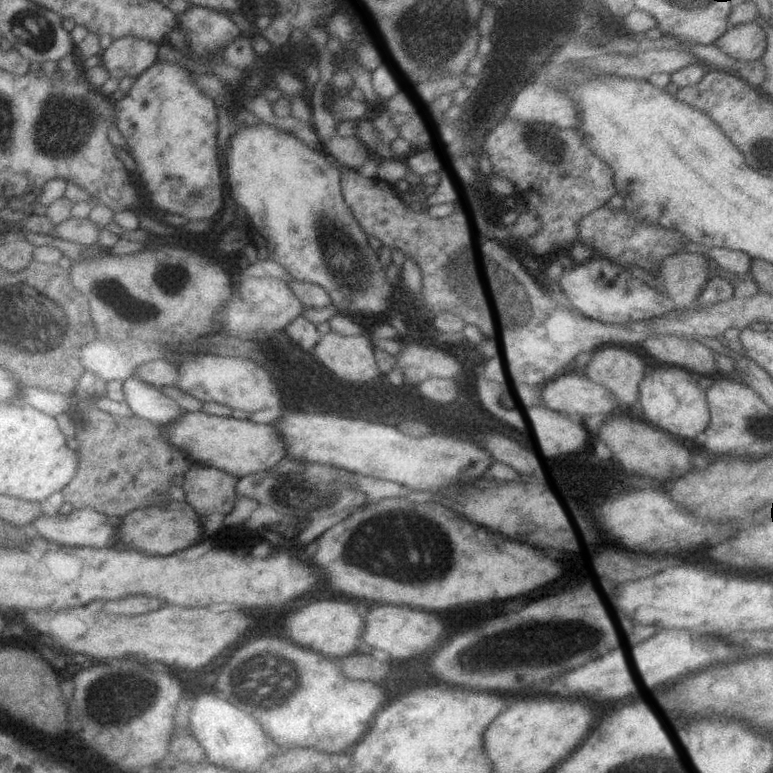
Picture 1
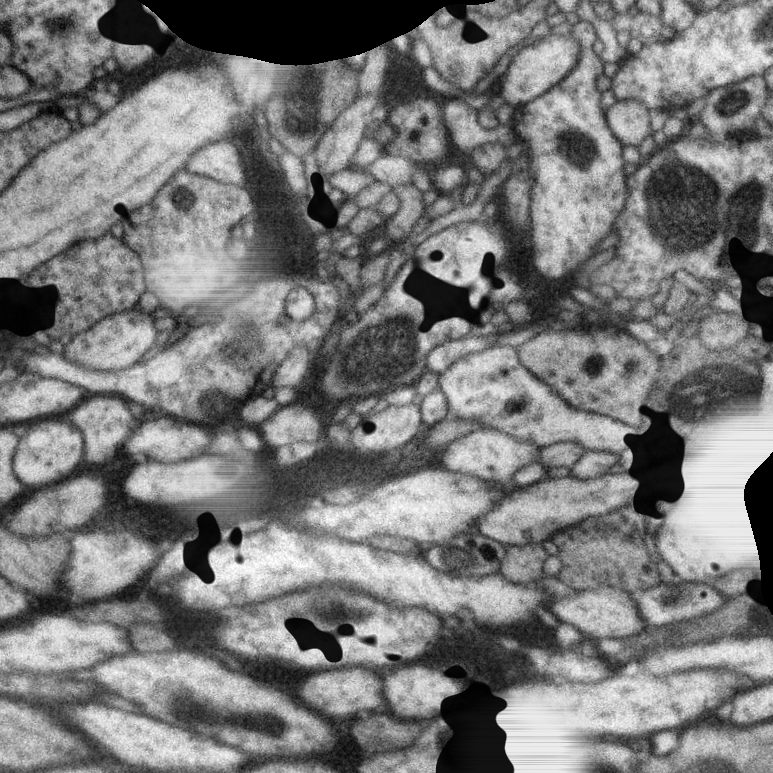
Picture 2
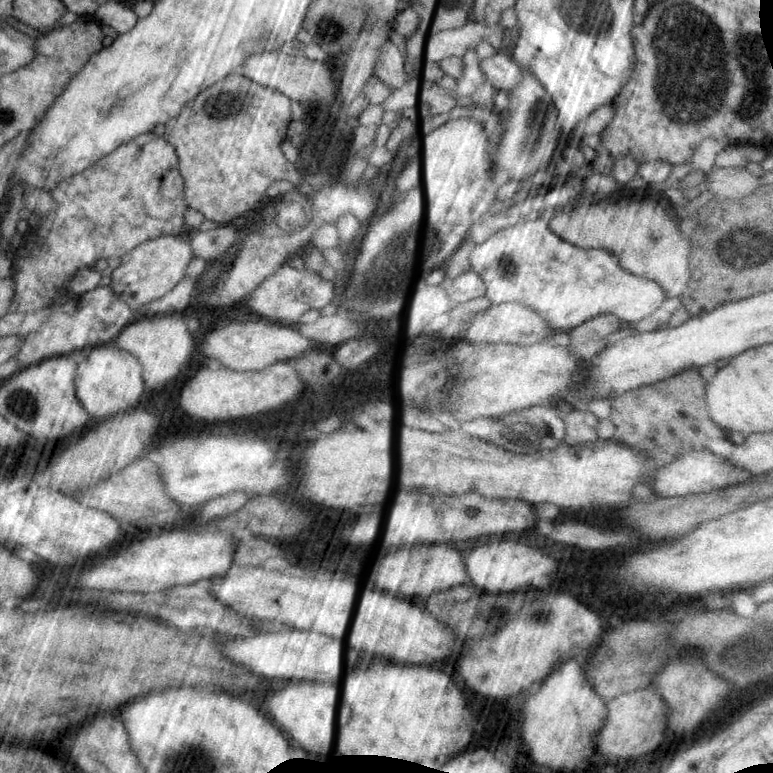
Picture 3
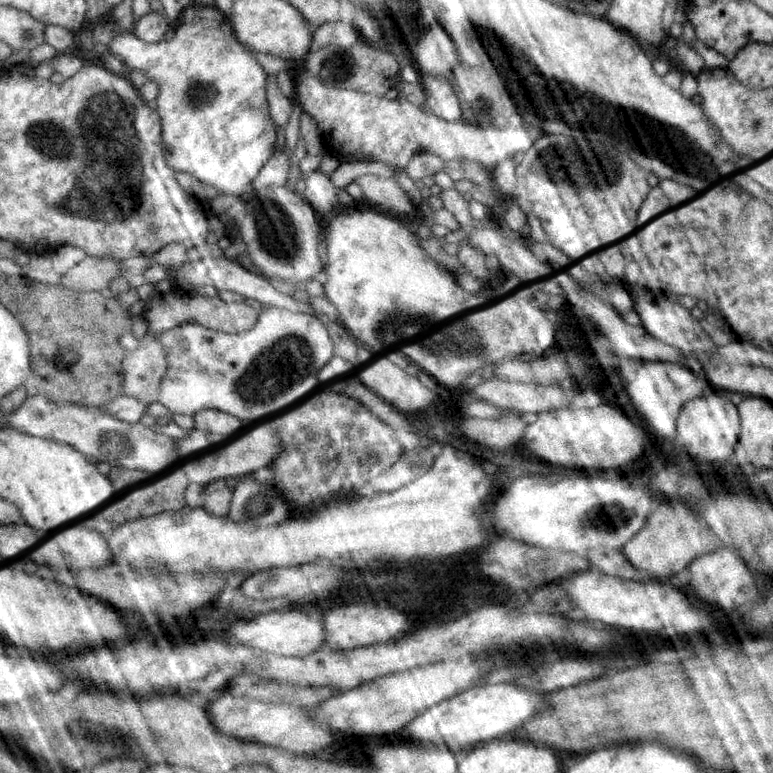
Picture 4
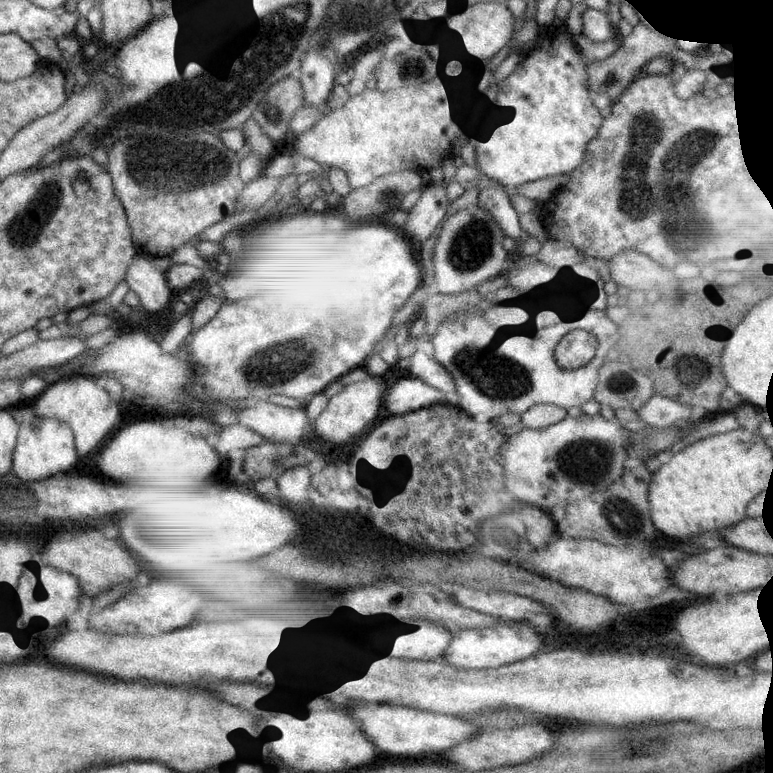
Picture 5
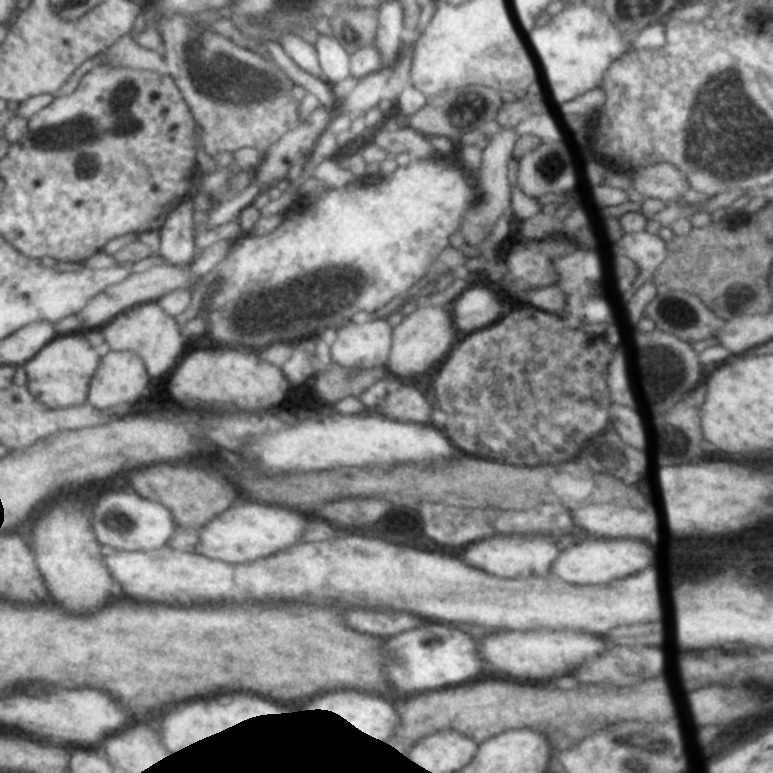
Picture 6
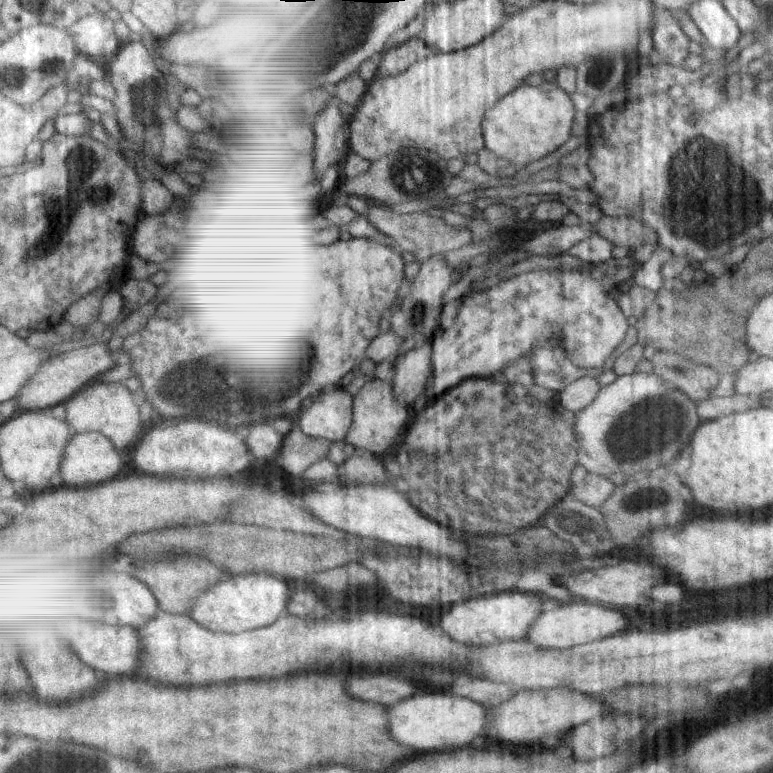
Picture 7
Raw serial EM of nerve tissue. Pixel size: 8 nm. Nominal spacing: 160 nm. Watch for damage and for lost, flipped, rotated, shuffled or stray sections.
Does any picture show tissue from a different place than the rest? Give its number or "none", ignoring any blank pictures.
none

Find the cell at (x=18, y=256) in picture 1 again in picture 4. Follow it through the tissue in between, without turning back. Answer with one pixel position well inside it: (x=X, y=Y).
(x=91, y=275)

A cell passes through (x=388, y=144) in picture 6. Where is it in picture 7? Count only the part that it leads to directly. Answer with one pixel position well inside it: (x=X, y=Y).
(x=418, y=234)

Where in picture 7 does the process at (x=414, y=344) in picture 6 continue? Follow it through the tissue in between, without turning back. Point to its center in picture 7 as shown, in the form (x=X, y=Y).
(x=378, y=421)

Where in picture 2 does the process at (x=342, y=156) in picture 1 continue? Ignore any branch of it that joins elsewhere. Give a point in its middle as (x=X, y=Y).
(x=411, y=200)

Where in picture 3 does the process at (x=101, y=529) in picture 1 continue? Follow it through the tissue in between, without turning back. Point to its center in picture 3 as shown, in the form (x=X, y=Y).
(x=761, y=454)

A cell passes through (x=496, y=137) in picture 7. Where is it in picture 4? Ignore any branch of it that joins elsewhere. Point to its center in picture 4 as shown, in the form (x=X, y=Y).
(x=215, y=121)

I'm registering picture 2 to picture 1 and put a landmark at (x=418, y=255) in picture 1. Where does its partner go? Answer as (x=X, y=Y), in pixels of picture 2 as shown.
(x=335, y=320)

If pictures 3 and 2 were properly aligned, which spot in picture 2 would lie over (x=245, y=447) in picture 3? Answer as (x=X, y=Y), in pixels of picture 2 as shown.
(x=170, y=542)

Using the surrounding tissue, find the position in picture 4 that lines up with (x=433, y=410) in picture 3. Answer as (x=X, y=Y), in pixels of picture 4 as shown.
(x=357, y=468)

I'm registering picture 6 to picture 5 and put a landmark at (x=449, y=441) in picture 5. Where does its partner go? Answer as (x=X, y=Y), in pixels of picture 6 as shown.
(x=539, y=353)

